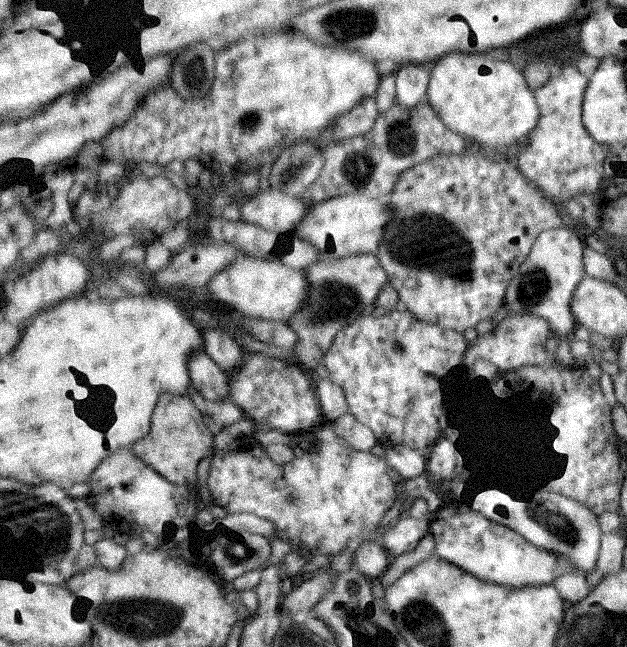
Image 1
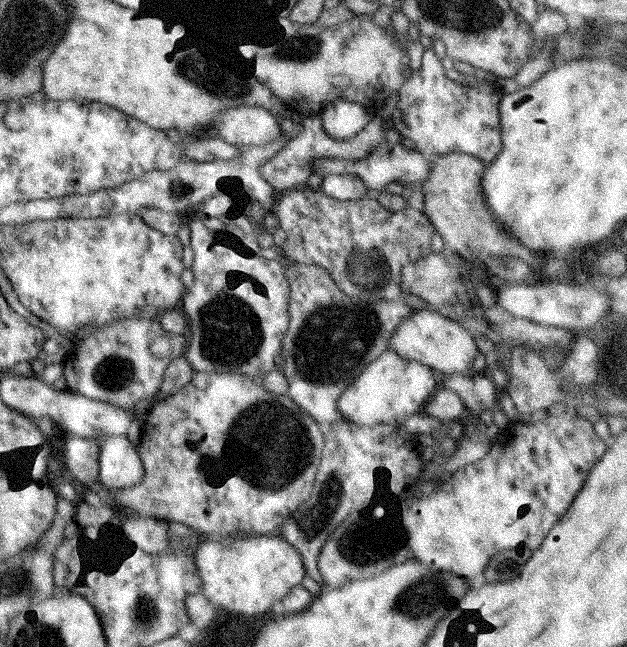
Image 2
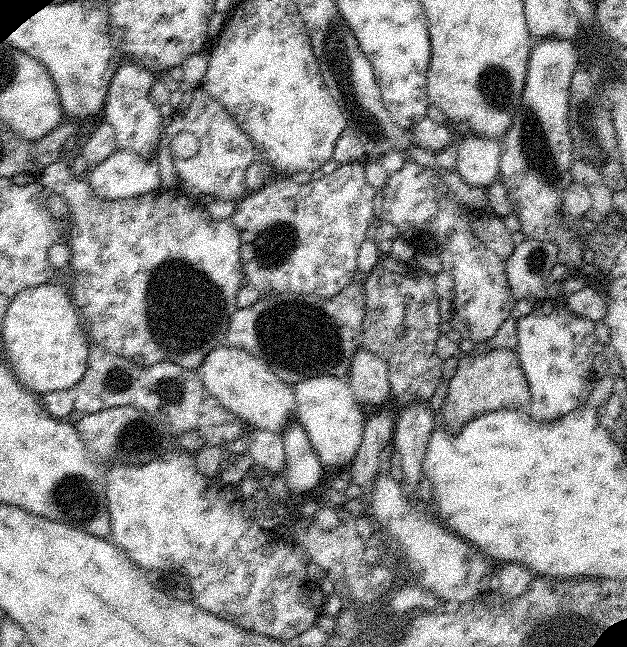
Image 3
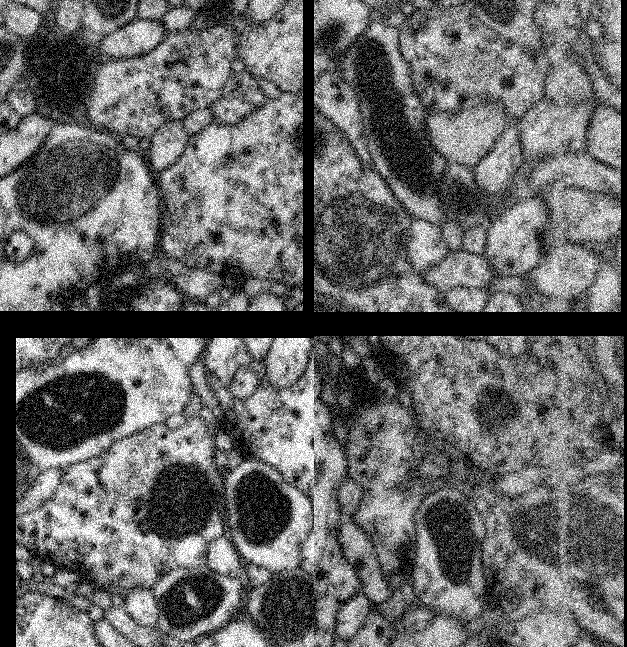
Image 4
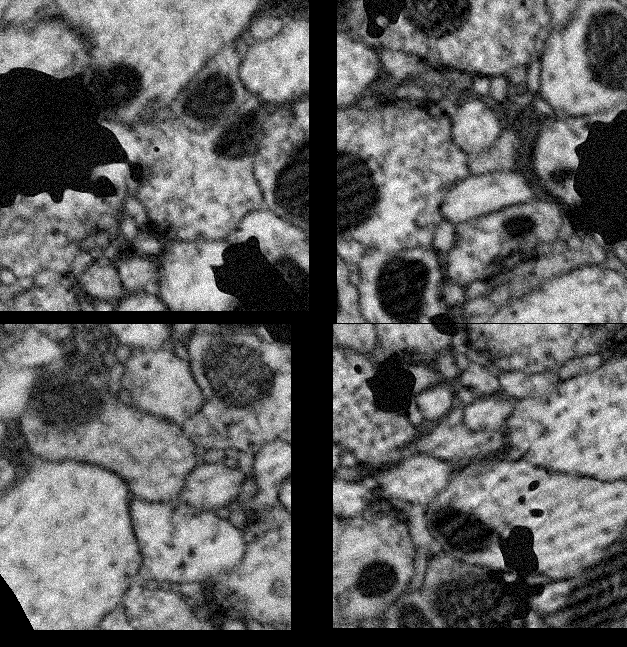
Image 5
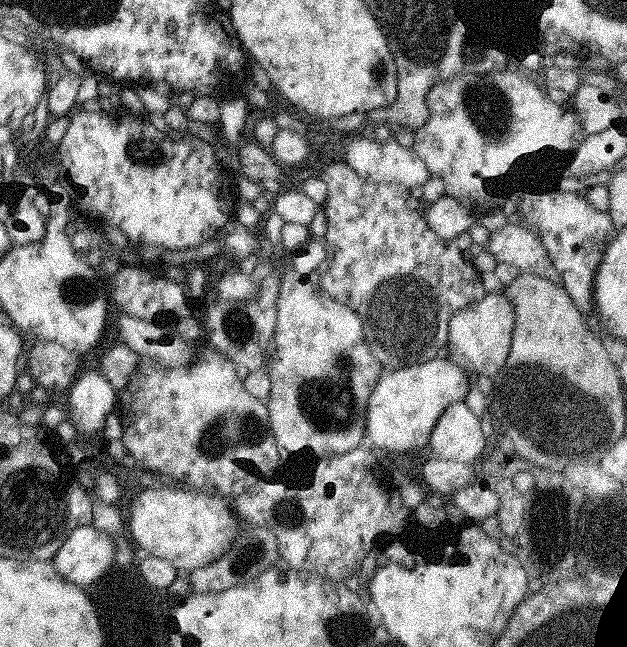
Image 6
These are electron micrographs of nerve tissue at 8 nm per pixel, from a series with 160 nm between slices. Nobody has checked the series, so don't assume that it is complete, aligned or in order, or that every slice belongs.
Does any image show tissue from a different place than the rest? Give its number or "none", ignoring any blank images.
4

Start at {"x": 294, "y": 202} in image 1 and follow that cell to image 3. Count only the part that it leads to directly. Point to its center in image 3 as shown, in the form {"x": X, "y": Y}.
{"x": 267, "y": 448}

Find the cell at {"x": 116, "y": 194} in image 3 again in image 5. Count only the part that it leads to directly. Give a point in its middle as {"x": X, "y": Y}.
{"x": 476, "y": 129}

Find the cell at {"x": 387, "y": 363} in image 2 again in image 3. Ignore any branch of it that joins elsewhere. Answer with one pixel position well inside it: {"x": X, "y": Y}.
{"x": 244, "y": 383}

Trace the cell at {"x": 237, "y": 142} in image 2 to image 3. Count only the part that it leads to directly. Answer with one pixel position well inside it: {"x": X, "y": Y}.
{"x": 478, "y": 160}

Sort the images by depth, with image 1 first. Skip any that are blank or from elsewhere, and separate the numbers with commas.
1, 3, 2, 5, 6

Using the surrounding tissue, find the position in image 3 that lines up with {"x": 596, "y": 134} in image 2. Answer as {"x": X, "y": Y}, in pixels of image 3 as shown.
{"x": 595, "y": 514}

